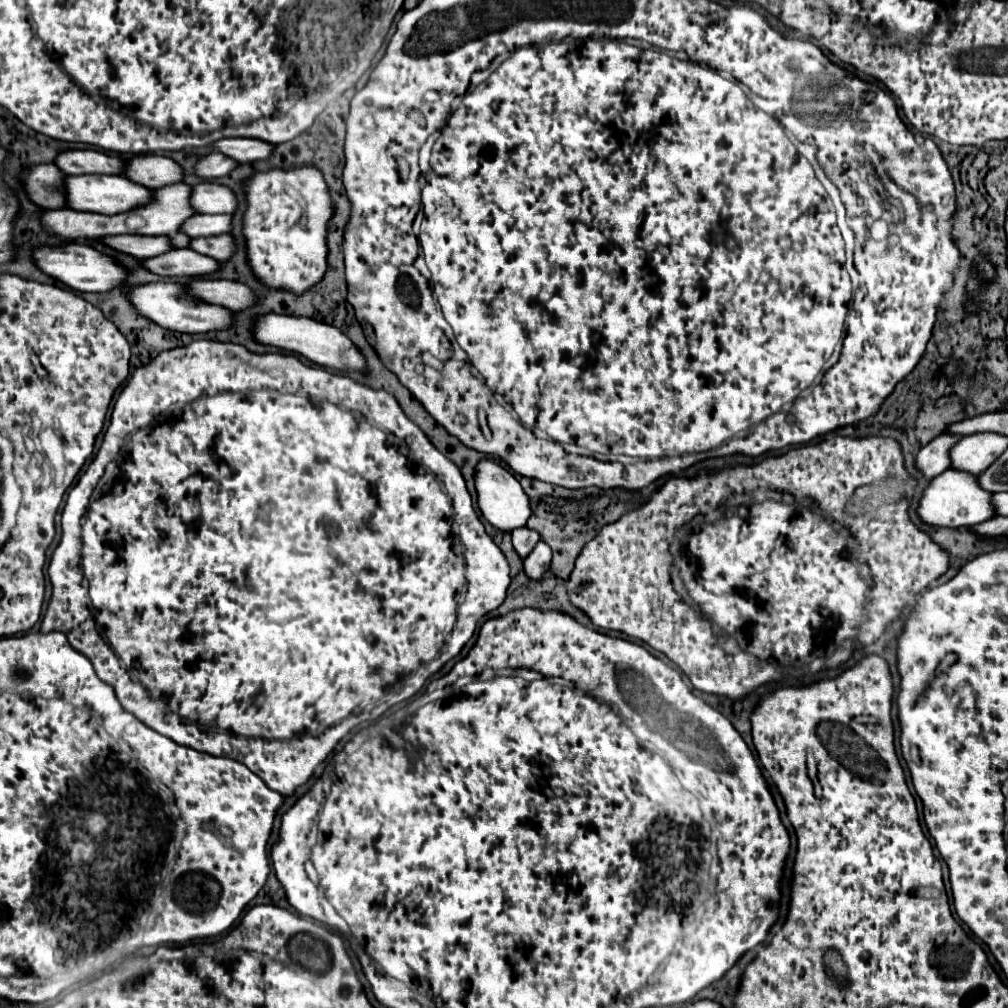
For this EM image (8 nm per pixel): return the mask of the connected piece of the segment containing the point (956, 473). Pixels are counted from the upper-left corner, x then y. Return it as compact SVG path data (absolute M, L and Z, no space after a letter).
M950 468L928 484L928 488L924 490L924 496L920 500L918 514L926 524L934 524L934 526L950 526L950 528L976 526L976 524L996 516L996 506L994 506L992 496L994 494L990 490L980 486L978 476Z

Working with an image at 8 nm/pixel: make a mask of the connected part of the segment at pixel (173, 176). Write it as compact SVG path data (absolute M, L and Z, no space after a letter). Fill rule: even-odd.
M158 154L136 156L130 160L130 178L146 188L164 188L184 180L184 170L178 162Z

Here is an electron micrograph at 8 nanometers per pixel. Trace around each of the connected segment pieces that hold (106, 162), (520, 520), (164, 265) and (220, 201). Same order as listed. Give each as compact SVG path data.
M66 150L62 152L56 162L62 172L68 176L82 176L82 174L116 174L120 176L126 170L126 160L118 156L110 156L98 150Z
M482 458L476 464L474 484L476 484L476 492L478 492L478 506L484 514L484 518L492 526L496 526L498 530L504 530L504 532L512 532L514 528L520 528L526 524L526 520L530 518L528 496L512 472L508 472L506 468L502 468L500 464L496 464L488 458Z
M184 248L184 250L170 250L162 256L144 260L144 266L160 276L192 278L192 276L214 274L216 270L222 268L222 262L204 254L198 254L192 248Z
M200 182L192 188L192 204L200 214L232 214L238 208L234 192L216 182Z

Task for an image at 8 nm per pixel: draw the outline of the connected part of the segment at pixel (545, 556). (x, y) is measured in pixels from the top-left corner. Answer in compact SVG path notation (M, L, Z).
M540 540L540 542L536 544L536 548L524 558L524 572L526 572L530 578L538 580L538 578L548 570L550 558L552 558L552 548L550 548L544 540Z

